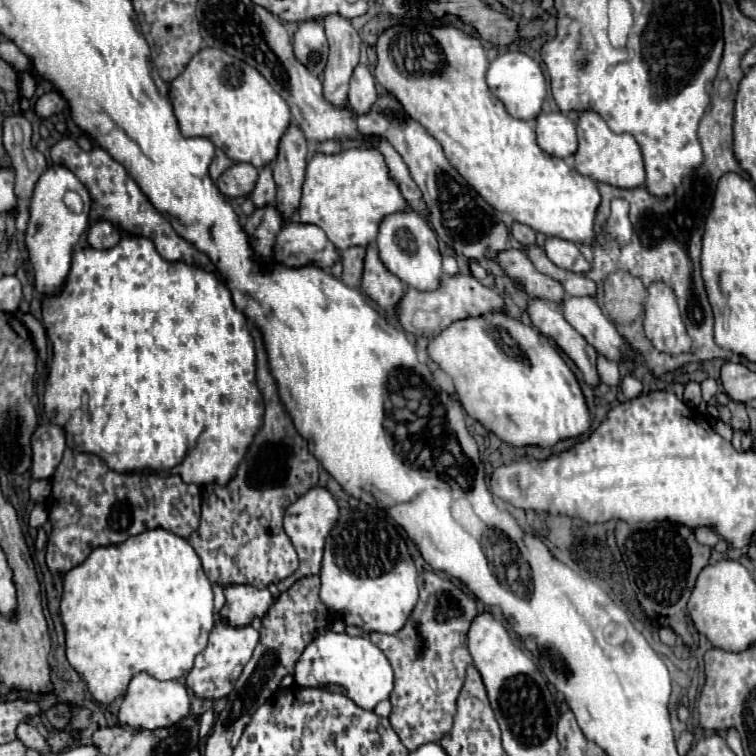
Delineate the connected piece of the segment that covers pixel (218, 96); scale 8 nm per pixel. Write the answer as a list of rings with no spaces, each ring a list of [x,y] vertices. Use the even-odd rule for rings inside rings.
[[[207,47],[201,49],[187,69],[171,83],[171,103],[175,99],[175,117],[179,121],[179,129],[183,137],[207,137],[213,141],[215,147],[223,149],[225,155],[239,163],[251,163],[253,167],[265,167],[269,165],[279,149],[279,139],[285,135],[287,127],[291,125],[291,111],[287,103],[273,91],[273,87],[267,83],[267,79],[255,71],[255,67],[243,63],[241,59],[235,59],[227,55],[225,51]]]

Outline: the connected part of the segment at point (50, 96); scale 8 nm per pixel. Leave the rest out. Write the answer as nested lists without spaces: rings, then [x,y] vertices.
[[[51,91],[51,93],[45,93],[43,97],[39,97],[39,101],[37,101],[37,105],[35,105],[35,111],[37,111],[37,115],[41,115],[41,117],[49,117],[49,115],[53,115],[53,113],[63,111],[65,105],[67,105],[67,101],[65,101],[57,91]]]

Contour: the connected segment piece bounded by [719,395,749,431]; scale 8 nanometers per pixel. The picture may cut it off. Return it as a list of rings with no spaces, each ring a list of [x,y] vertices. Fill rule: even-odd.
[[[719,395],[719,401],[731,409],[731,413],[733,413],[733,427],[741,429],[741,431],[749,431],[749,415],[747,415],[745,405],[743,403],[735,403],[729,397],[721,399],[721,395]]]

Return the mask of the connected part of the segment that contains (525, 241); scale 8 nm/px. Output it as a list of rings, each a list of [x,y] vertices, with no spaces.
[[[513,223],[513,227],[511,227],[511,233],[513,233],[513,237],[521,243],[521,245],[533,245],[535,243],[535,231],[531,229],[531,227],[527,227],[527,225],[523,225],[523,223]]]

